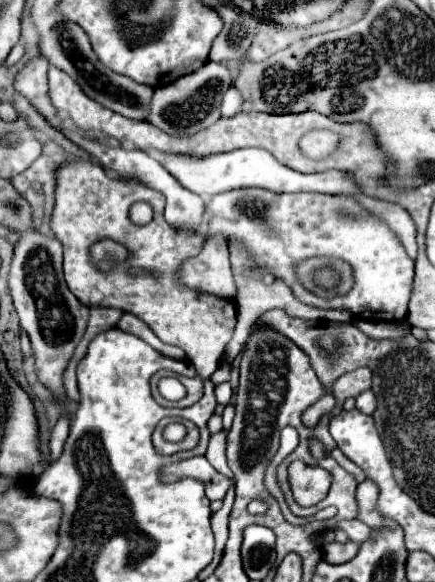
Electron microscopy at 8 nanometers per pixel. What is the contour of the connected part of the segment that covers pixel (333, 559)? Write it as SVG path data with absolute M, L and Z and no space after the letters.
M353 541L331 543L331 545L323 545L323 559L331 565L341 565L351 561L357 551L359 551L359 543L353 543Z

